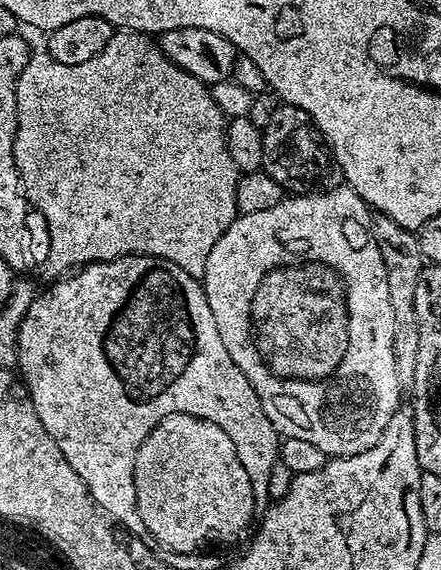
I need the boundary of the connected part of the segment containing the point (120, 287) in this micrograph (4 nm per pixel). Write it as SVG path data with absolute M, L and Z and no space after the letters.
M123 255L117 259L104 259L101 263L85 263L75 273L60 277L53 287L37 294L16 330L16 363L18 374L26 388L27 398L36 406L42 425L46 425L46 433L54 437L58 449L62 449L62 457L70 461L70 469L82 477L86 489L91 493L97 507L112 520L113 523L131 531L133 535L145 534L142 517L138 517L138 503L134 489L134 461L142 441L166 417L171 415L193 415L199 419L210 421L234 441L234 449L238 453L238 461L242 461L242 469L246 469L246 477L250 477L250 485L255 495L264 501L268 495L268 486L272 483L272 470L277 470L280 454L281 436L276 426L266 417L266 409L262 409L262 401L258 401L258 393L254 393L254 385L246 381L246 373L234 365L234 357L226 353L226 345L222 345L222 333L218 333L218 325L214 321L214 313L210 313L210 301L204 292L203 282L197 276L186 273L174 261L160 259L157 255Z

